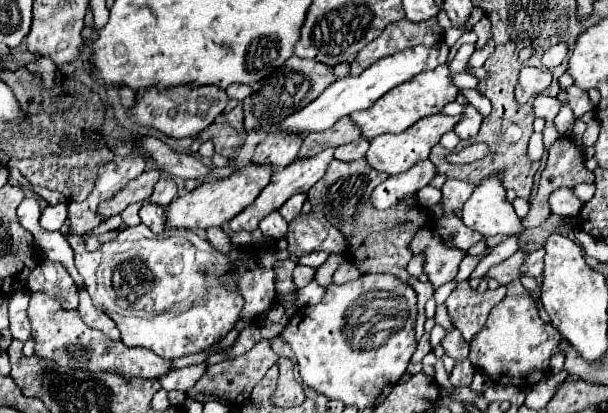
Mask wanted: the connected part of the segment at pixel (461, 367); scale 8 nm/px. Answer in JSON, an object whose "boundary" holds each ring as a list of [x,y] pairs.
{"boundary":[[[461,360],[461,362],[455,362],[449,380],[455,386],[467,386],[469,384],[469,374],[475,374],[473,364],[469,360]]]}

